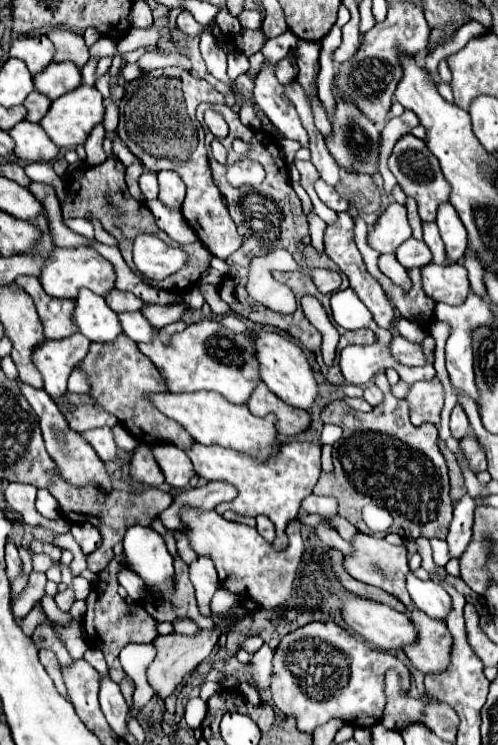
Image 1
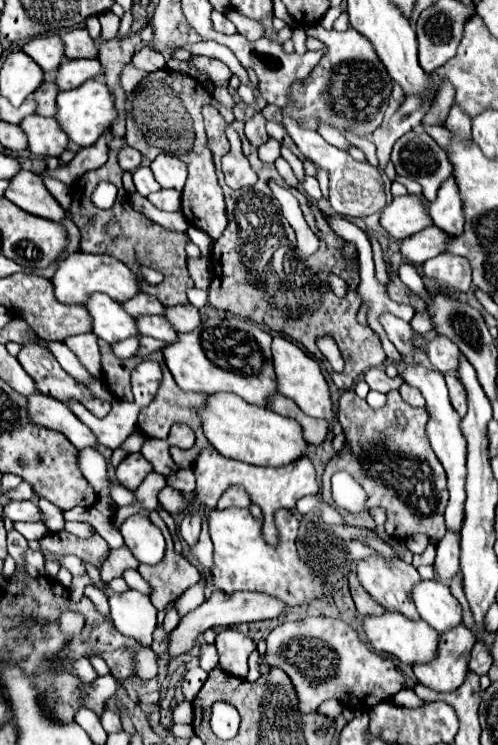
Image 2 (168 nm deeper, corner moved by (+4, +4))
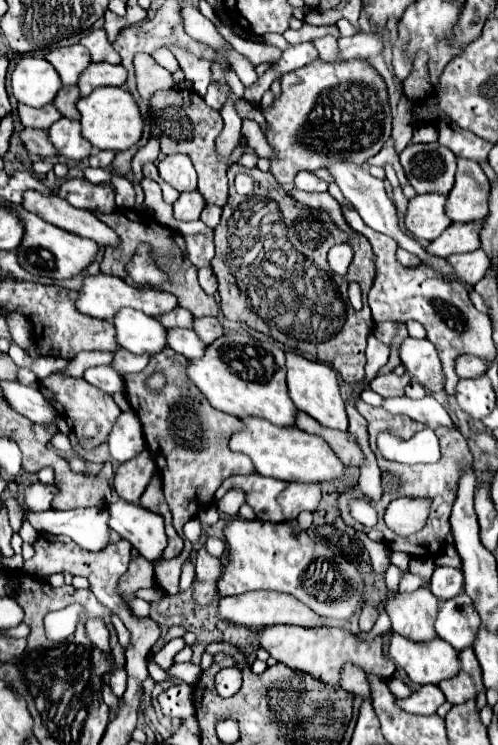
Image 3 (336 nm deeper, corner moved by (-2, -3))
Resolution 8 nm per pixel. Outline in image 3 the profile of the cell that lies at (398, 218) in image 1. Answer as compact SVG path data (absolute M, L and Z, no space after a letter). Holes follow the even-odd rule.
M424 194L414 196L406 212L406 230L418 238L432 242L438 238L452 222L444 212L446 196L444 194Z

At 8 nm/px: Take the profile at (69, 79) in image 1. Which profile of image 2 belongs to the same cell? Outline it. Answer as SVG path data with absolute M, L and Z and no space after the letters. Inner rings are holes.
M64 59L64 63L60 63L60 67L54 73L54 83L60 91L68 91L80 87L84 81L98 75L102 75L98 59Z

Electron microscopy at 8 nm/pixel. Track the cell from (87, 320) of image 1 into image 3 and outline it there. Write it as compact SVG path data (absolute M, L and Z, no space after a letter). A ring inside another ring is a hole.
M124 308L114 318L118 344L132 354L160 354L166 350L166 328L148 314Z

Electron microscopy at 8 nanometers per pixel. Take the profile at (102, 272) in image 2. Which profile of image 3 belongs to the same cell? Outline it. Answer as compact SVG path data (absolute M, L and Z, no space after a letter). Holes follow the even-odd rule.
M98 274L98 276L88 276L84 280L84 286L80 290L80 298L76 302L76 308L82 314L94 316L94 318L102 318L102 320L112 320L114 314L118 314L118 310L122 310L122 308L142 310L144 314L150 314L150 316L158 318L158 316L168 314L170 310L178 308L178 298L174 294L170 294L170 292L130 286L122 278L116 278L116 276L110 276L110 274Z

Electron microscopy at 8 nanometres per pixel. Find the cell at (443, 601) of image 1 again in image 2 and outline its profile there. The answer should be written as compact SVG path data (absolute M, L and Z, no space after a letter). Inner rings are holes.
M420 581L412 591L420 617L436 631L446 631L462 623L462 607L450 593L448 585L436 581Z

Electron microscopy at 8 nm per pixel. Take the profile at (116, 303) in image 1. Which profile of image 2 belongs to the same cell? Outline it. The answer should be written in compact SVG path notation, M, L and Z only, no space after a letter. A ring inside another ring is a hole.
M138 293L136 297L124 301L122 307L132 317L136 317L136 315L162 315L162 311L164 311L164 305L148 293Z

